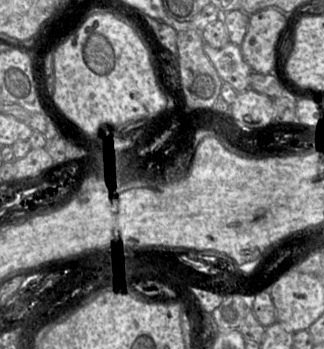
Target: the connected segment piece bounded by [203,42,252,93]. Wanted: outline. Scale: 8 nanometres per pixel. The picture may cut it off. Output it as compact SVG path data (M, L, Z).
M229 42L220 49L203 44L203 51L224 82L228 82L237 93L250 88L251 67L245 61L240 46Z

